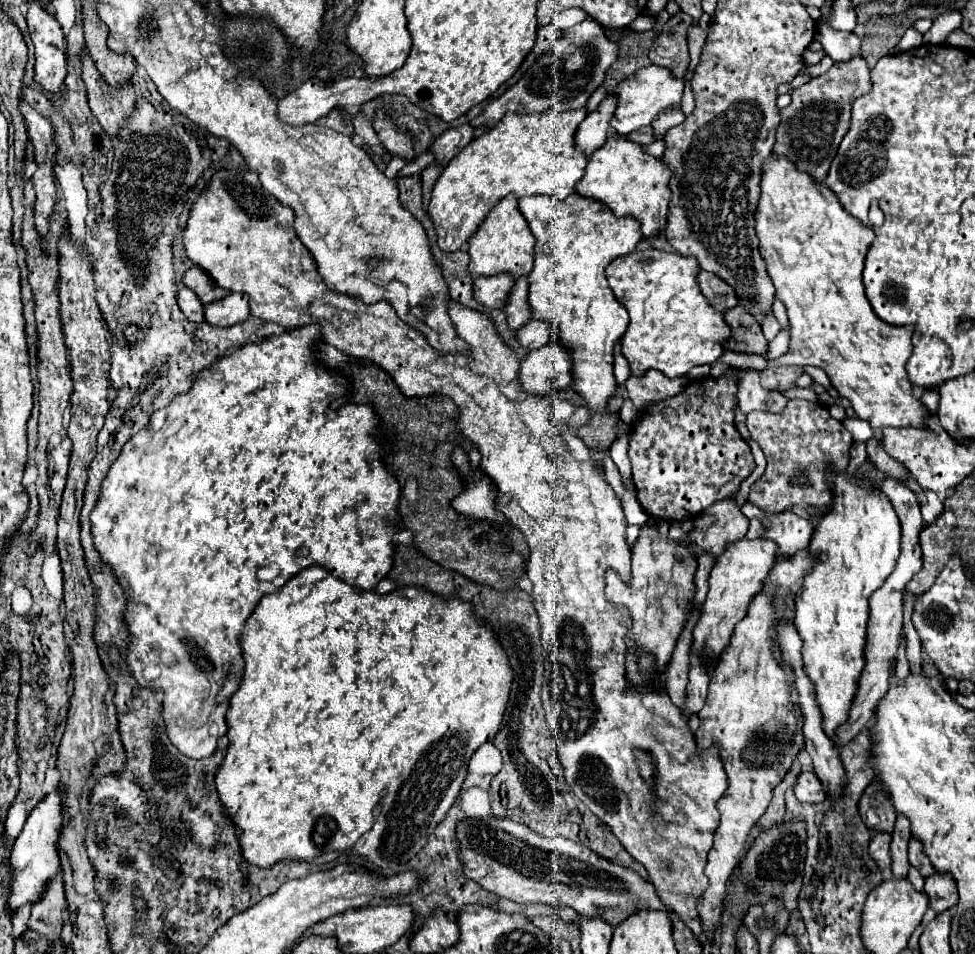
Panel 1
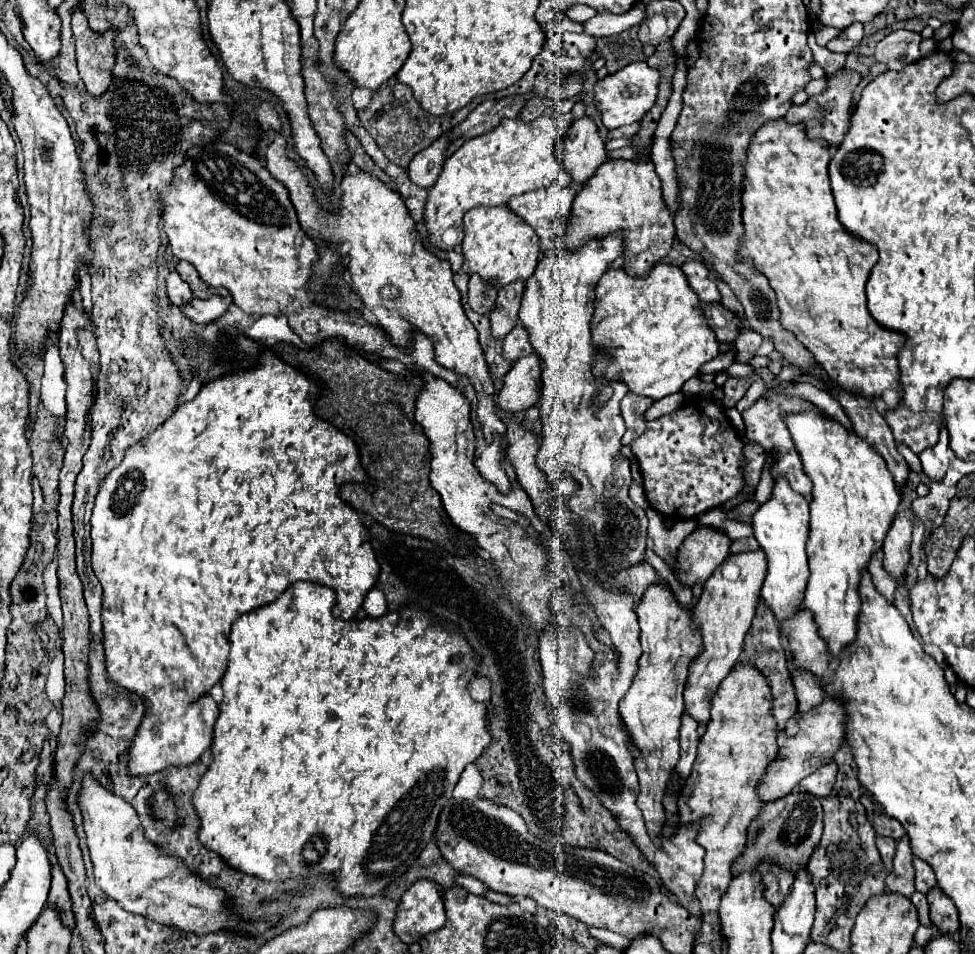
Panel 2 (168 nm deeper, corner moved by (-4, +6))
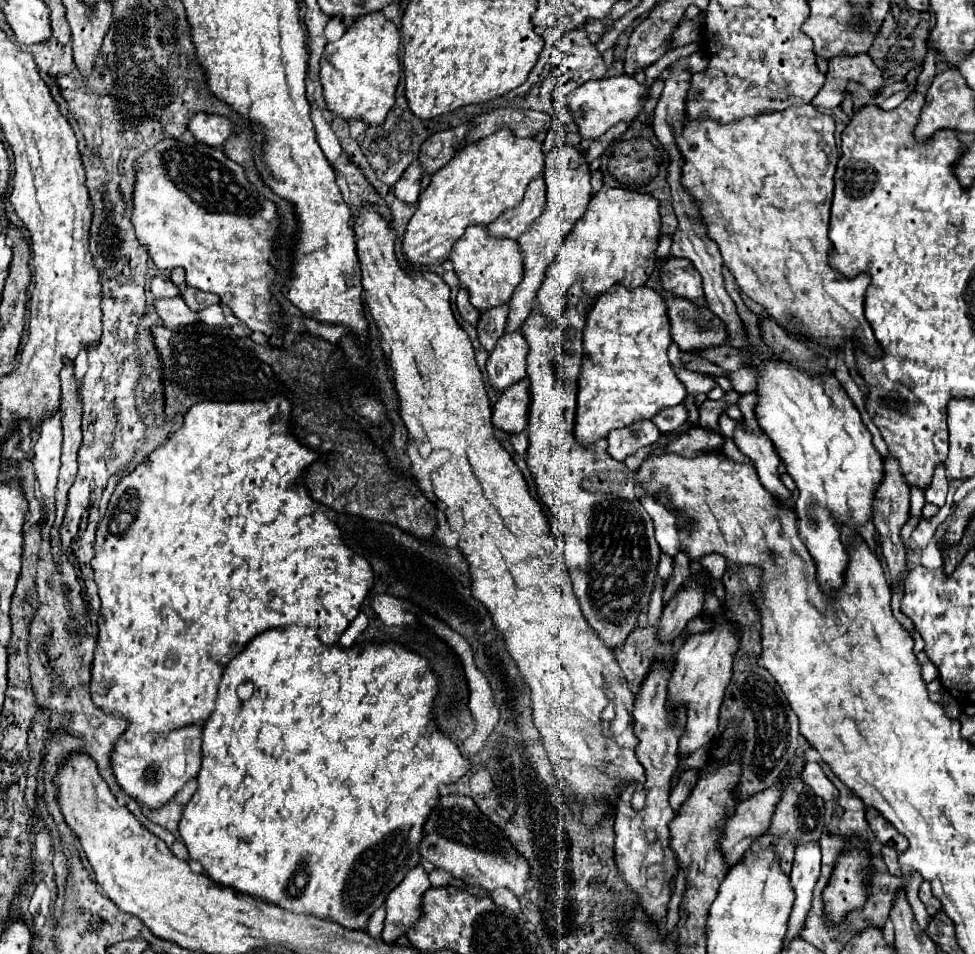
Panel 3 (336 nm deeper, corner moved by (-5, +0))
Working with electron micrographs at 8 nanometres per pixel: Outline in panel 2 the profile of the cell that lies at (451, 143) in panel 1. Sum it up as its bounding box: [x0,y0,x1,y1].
[407,137,449,189]

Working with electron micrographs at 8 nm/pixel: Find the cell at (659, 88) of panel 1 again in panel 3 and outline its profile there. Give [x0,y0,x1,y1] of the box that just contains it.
[554,75,648,139]

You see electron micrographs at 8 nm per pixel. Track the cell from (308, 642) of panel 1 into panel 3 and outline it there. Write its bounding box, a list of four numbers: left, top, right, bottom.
[180,627,472,929]

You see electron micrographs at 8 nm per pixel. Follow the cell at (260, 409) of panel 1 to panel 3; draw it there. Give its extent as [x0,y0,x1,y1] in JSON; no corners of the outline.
[92,395,374,807]

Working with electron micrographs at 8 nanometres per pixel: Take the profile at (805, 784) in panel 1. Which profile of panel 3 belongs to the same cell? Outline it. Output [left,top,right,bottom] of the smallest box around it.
[802,761,838,801]

